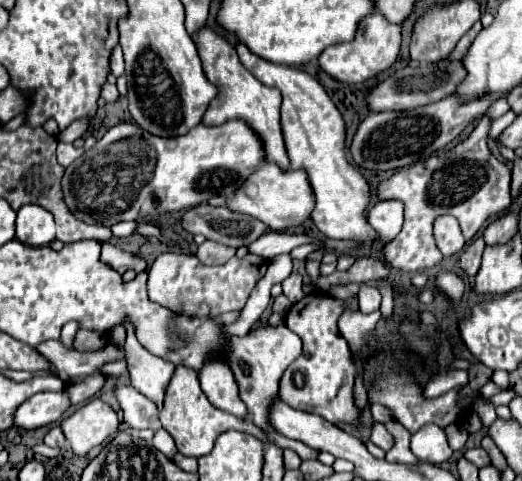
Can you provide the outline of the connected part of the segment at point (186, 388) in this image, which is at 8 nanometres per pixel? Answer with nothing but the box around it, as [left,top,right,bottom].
[160,367,320,460]

